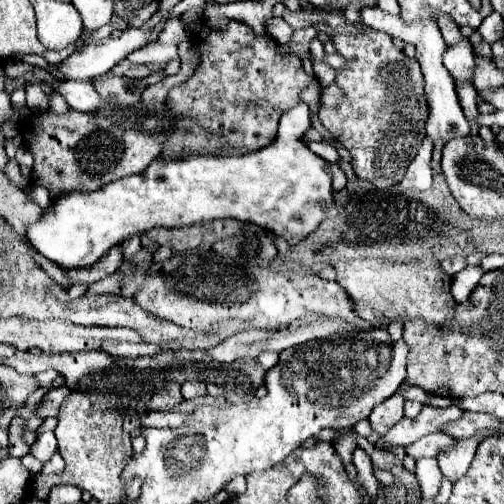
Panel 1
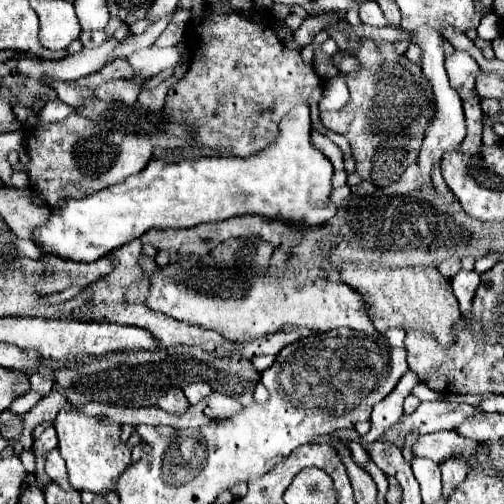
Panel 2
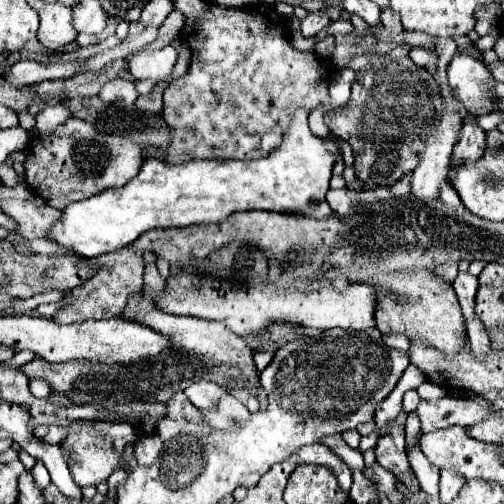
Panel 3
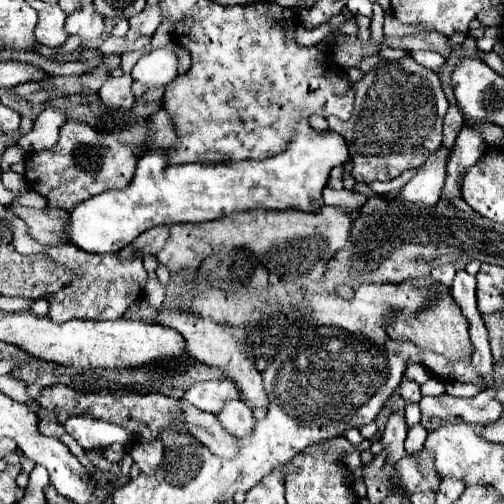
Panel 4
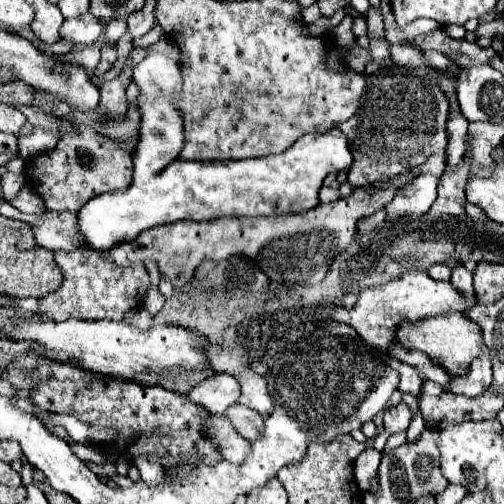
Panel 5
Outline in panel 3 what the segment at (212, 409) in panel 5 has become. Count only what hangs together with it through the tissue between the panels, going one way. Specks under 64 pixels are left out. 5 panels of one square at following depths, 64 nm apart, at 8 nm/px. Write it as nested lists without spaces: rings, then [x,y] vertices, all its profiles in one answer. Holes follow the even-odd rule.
[[[194,382],[192,386],[188,386],[184,390],[184,394],[188,396],[188,400],[196,408],[204,410],[204,408],[212,408],[216,404],[216,400],[220,396],[224,396],[226,392],[218,384],[214,384],[214,382]]]

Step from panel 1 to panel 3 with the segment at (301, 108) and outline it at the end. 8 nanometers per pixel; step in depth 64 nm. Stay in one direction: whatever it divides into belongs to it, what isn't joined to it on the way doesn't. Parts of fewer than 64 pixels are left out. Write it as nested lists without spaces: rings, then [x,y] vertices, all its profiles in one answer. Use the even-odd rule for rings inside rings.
[[[298,108],[292,114],[290,126],[284,134],[284,140],[278,148],[274,148],[268,156],[260,160],[192,160],[184,164],[169,164],[165,161],[164,168],[148,168],[148,180],[131,179],[120,188],[110,188],[100,194],[94,194],[82,202],[72,202],[62,210],[60,220],[50,228],[48,240],[60,244],[66,250],[82,258],[96,258],[114,250],[120,250],[132,244],[142,232],[152,228],[178,228],[192,224],[210,224],[222,222],[232,212],[246,210],[266,210],[266,212],[284,212],[284,214],[302,214],[322,220],[322,216],[332,216],[332,208],[326,202],[326,192],[330,188],[332,166],[336,156],[340,156],[340,148],[330,140],[318,140],[308,126],[309,113]]]

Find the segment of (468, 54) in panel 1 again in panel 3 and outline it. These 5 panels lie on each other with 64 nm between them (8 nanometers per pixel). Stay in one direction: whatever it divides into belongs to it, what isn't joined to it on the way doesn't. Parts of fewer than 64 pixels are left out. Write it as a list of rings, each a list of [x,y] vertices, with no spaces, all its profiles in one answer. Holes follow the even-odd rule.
[[[456,54],[448,64],[448,84],[454,96],[476,116],[494,110],[496,96],[486,88],[490,80],[488,68],[468,54]]]

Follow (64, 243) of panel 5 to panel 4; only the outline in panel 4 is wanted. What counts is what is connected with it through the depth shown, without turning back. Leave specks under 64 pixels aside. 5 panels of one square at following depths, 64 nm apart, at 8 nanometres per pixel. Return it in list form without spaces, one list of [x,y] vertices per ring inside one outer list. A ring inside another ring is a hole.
[[[10,204],[8,206],[18,218],[22,218],[28,226],[28,234],[42,242],[42,244],[62,244],[66,242],[62,238],[62,228],[64,228],[64,222],[68,220],[68,212],[66,210],[56,210],[56,208],[44,208],[44,210],[38,210],[38,208],[24,208],[24,206],[14,206]]]

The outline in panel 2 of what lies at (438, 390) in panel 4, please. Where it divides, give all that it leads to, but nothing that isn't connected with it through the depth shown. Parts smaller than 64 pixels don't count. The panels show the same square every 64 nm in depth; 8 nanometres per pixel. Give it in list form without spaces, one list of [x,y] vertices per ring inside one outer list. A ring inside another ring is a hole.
[[[424,384],[414,386],[414,388],[412,388],[412,394],[414,394],[420,402],[424,402],[424,400],[440,400],[440,398],[442,398],[440,392],[434,392],[434,390],[430,390],[428,386],[424,386]]]

